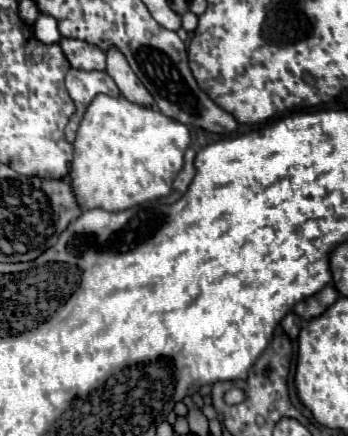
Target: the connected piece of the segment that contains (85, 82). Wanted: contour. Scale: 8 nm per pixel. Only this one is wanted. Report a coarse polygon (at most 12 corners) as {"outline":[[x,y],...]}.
{"outline":[[104,71],[66,73],[66,89],[76,113],[66,127],[72,143],[84,111],[100,93],[118,97],[120,91]]}

